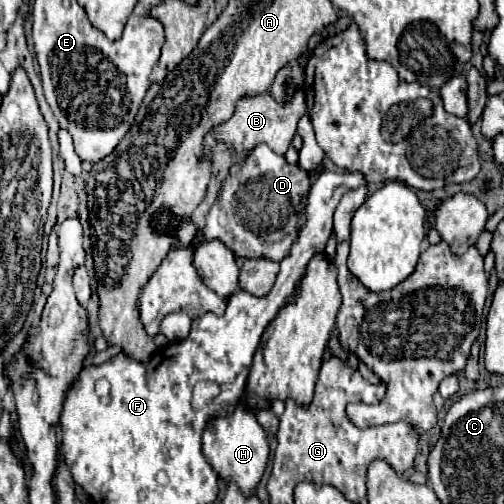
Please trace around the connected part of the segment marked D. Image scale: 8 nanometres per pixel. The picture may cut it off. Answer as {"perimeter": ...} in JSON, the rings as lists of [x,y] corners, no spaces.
{"perimeter":[[[258,145],[248,159],[232,165],[228,179],[210,213],[206,215],[204,237],[220,239],[238,257],[268,257],[280,261],[288,255],[300,223],[312,179],[298,167],[288,165],[268,145]]]}

